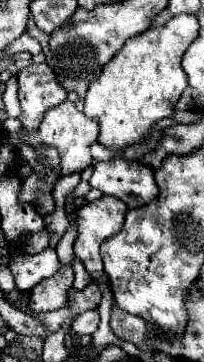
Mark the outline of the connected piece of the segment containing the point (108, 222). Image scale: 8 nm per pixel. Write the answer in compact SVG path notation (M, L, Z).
M101 196L99 200L93 200L93 202L87 202L83 208L77 210L77 228L79 228L79 236L73 244L75 248L75 256L85 264L87 272L91 274L91 278L99 284L99 286L105 286L109 282L105 270L103 270L103 262L101 262L101 254L99 254L99 248L105 240L109 240L111 236L115 236L119 232L119 226L123 224L125 220L125 214L127 214L127 206L121 202L121 200L115 200L113 196Z

